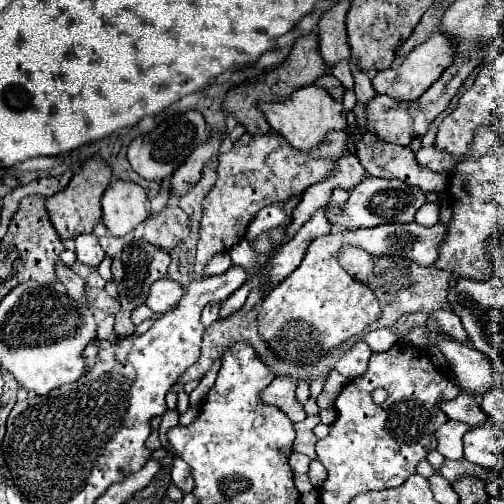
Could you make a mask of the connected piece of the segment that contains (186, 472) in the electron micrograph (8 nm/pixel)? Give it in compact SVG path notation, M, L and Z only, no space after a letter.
M174 459L170 465L170 477L172 483L182 491L182 493L190 493L194 489L194 479L192 479L192 471L190 467L182 461L182 459Z

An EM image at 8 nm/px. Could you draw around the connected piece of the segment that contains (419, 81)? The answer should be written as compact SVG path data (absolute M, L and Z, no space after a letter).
M436 31L432 33L424 43L420 43L418 47L414 47L404 63L396 69L386 69L382 73L378 73L374 77L374 89L376 93L382 95L388 95L396 99L396 101L414 101L414 99L420 99L422 93L434 83L440 79L440 75L452 65L452 41L448 41L448 37L444 37L444 33Z

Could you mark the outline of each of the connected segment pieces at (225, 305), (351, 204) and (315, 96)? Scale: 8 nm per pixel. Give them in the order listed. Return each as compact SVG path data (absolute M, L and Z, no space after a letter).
M246 282L232 293L230 297L220 303L219 317L226 318L235 313L235 311L238 311L245 303L249 293L250 288L248 282Z
M366 177L360 185L350 191L350 199L344 205L344 213L340 215L332 203L328 203L328 219L332 225L340 229L358 229L358 227L376 227L384 223L412 223L416 211L426 203L426 193L410 187L400 179L378 179Z
M318 85L300 87L282 103L258 103L258 109L264 111L268 123L274 131L284 135L292 147L302 149L302 151L316 149L328 131L346 129L346 117L344 117L342 103L332 99L328 95L328 91Z

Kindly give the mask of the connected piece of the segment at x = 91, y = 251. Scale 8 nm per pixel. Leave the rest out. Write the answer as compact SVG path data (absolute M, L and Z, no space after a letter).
M92 233L76 237L76 255L78 255L80 263L92 265L92 267L98 267L102 263L102 259L106 257L106 253L102 251L102 247L98 243L98 237Z

